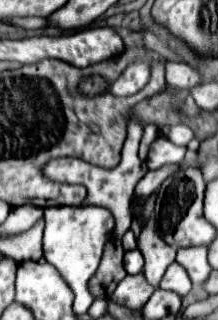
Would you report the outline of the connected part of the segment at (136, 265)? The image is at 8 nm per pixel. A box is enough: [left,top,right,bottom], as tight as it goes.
[125,250,143,274]

